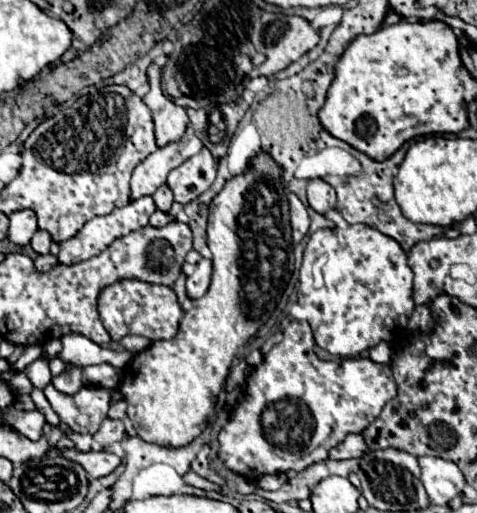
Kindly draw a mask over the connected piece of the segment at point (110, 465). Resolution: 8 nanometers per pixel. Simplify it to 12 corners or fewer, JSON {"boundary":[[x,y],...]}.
{"boundary":[[65,450],[63,456],[79,462],[91,478],[103,478],[121,464],[107,450],[81,454]]}

